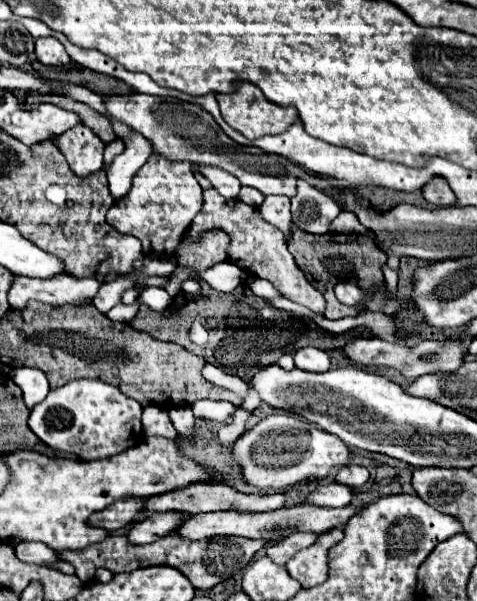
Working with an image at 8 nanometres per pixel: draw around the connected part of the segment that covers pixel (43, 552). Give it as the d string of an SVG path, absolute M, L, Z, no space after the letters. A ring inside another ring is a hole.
M18 543L16 545L16 557L24 563L34 563L34 565L48 565L52 567L54 563L60 561L60 553L54 551L52 547L44 543Z

